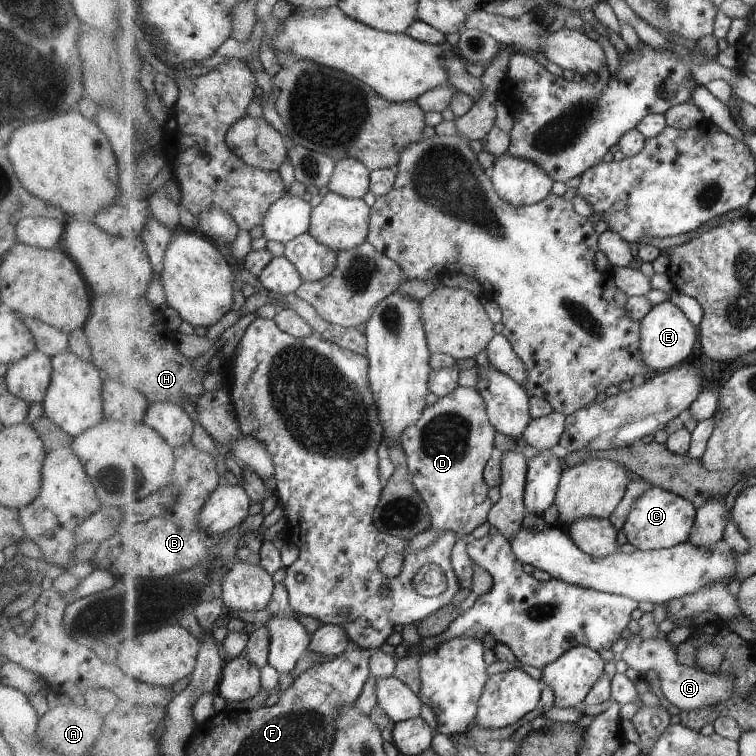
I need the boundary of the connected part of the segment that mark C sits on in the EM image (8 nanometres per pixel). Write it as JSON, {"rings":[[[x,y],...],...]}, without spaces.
{"rings":[[[652,486],[635,503],[623,530],[628,542],[636,549],[642,551],[668,549],[688,542],[697,513],[698,508],[693,501],[666,488]]]}

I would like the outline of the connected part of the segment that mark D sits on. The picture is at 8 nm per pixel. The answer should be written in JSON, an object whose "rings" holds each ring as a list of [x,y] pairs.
{"rings":[[[457,387],[451,394],[439,398],[432,405],[427,405],[423,416],[412,427],[404,432],[400,442],[404,446],[412,481],[423,500],[430,506],[432,512],[432,527],[425,533],[419,533],[409,541],[406,552],[422,551],[430,547],[440,536],[447,531],[456,532],[460,537],[471,535],[471,532],[488,522],[492,510],[489,500],[489,488],[484,477],[489,460],[495,450],[496,425],[488,415],[488,404],[481,391],[473,387]]]}

